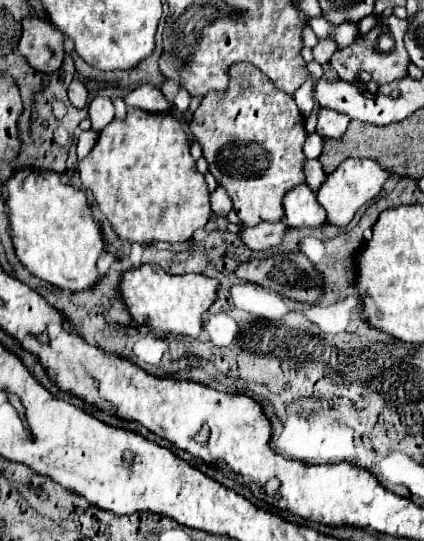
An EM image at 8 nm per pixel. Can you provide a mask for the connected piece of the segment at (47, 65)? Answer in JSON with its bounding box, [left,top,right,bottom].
[19,19,65,73]

